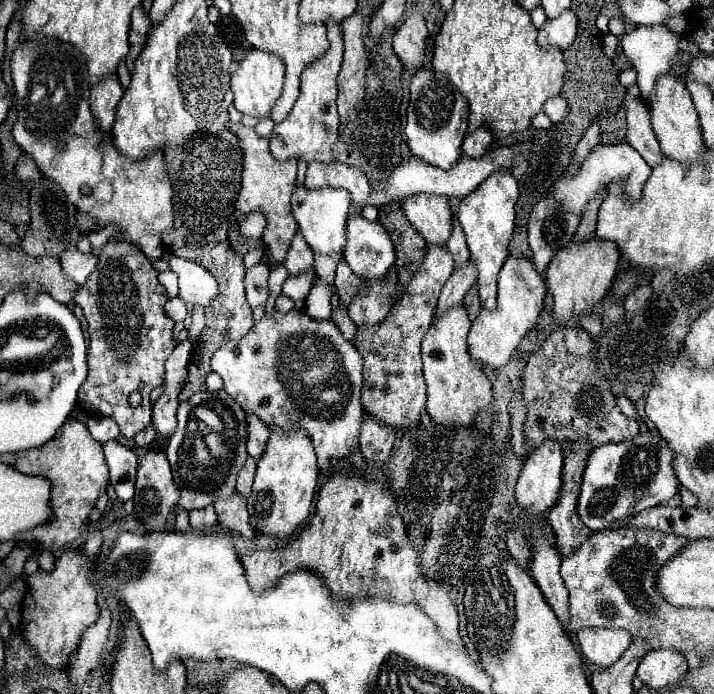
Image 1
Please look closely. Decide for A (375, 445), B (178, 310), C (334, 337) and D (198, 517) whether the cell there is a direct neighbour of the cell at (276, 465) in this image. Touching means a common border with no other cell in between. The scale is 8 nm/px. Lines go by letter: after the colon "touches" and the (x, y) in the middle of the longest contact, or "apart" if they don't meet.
A: apart
B: apart
C: touches (299, 429)
D: apart

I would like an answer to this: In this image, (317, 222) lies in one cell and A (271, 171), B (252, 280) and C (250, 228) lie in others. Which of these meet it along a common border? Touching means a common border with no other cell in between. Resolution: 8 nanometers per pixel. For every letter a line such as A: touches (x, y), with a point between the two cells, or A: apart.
A: touches (290, 209)
B: apart
C: apart

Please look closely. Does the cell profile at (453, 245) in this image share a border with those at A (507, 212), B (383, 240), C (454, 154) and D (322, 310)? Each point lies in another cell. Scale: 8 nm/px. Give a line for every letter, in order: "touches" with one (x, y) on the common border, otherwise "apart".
A: touches (464, 235)
B: apart
C: apart
D: apart

